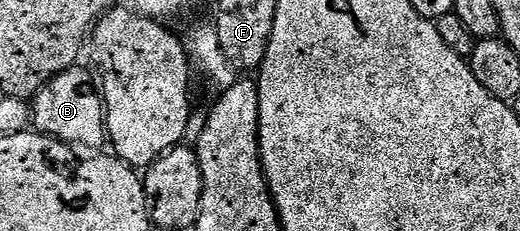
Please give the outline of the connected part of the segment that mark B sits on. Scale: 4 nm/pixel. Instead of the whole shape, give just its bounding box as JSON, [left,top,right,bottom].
[32,67,107,145]

